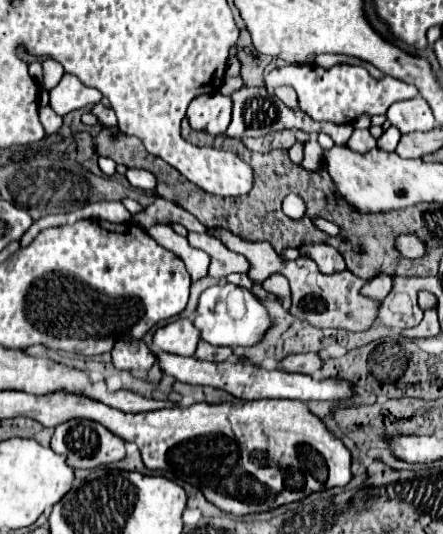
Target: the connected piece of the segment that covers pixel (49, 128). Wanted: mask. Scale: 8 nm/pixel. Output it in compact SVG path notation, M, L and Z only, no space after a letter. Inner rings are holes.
M50 105L40 109L40 121L42 121L46 133L56 133L62 125L62 117L58 113L54 113L54 109Z

